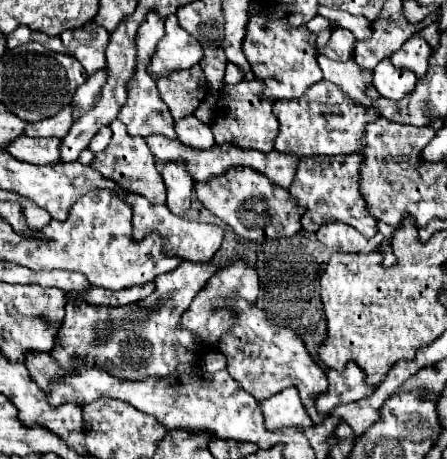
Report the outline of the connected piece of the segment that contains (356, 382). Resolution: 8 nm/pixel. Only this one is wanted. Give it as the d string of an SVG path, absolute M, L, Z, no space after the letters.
M349 361L345 365L343 371L335 371L335 369L327 369L327 379L329 379L329 387L325 393L317 395L315 401L315 409L321 415L327 415L329 411L333 411L333 407L341 405L341 403L351 403L357 399L370 397L377 386L369 386L363 383L361 369Z

